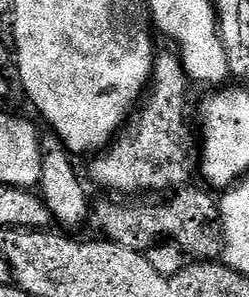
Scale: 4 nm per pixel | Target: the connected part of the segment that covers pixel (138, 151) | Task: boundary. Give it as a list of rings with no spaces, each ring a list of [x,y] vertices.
[[[165,52],[162,56],[160,53],[154,59],[151,91],[144,105],[145,113],[141,117],[138,115],[104,151],[92,157],[93,165],[89,168],[90,178],[101,188],[122,192],[125,198],[136,197],[133,196],[136,192],[165,192],[168,188],[176,189],[178,186],[188,185],[192,181],[189,179],[192,178],[193,172],[195,176],[199,168],[199,132],[195,127],[194,117],[193,120],[189,117],[191,81],[181,65],[180,55],[170,52]]]

